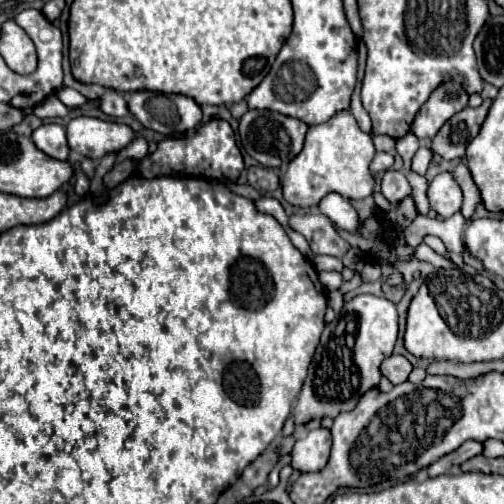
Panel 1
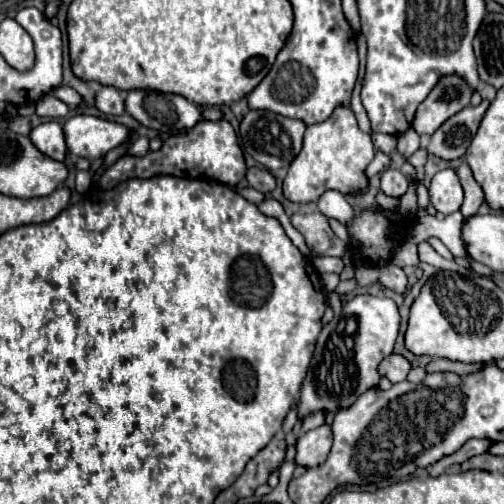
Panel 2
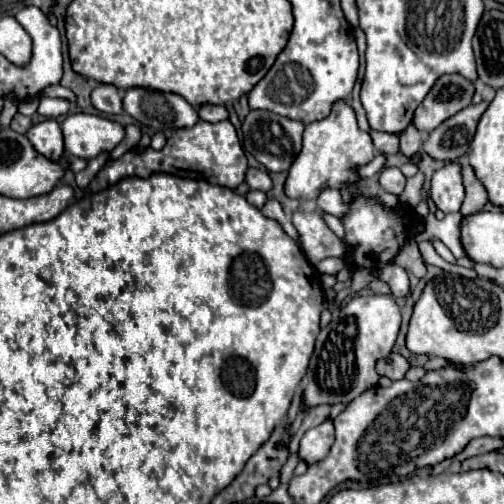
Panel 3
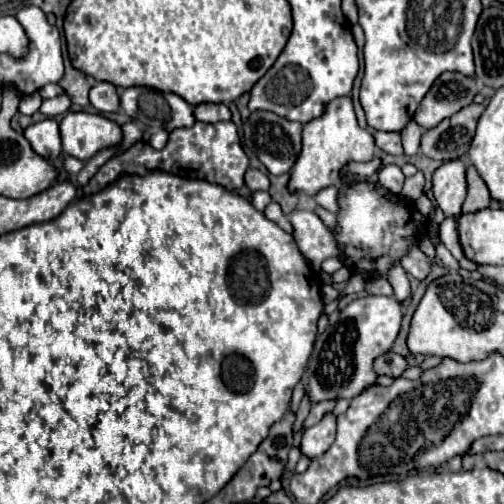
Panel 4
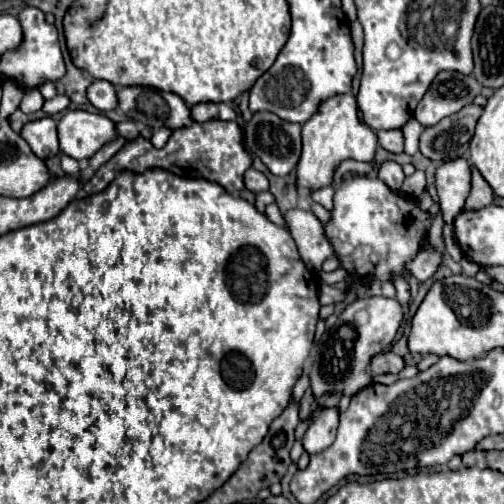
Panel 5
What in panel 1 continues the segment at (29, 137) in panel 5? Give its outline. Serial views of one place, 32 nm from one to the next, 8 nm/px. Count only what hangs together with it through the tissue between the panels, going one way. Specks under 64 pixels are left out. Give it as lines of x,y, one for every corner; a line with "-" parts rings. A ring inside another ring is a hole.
42,124
38,130
34,130
32,138
34,138
38,150
48,154
50,158
66,160
70,154
66,130
60,124

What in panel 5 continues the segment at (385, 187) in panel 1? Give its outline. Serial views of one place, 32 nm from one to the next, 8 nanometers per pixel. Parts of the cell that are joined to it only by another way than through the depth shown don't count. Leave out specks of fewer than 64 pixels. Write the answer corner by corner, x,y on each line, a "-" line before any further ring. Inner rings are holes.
384,162
380,164
380,170
378,170
378,178
394,192
400,192
402,188
402,182
404,182
404,172
402,172
402,166
396,164
396,162

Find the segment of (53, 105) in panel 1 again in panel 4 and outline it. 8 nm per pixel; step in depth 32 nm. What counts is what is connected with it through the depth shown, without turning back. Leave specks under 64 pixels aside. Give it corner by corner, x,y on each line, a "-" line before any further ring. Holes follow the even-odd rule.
56,96
56,98
50,98
50,100
42,100
42,106
40,106
40,112
48,118
54,118
58,114
66,114
68,108
70,108
70,98
68,96

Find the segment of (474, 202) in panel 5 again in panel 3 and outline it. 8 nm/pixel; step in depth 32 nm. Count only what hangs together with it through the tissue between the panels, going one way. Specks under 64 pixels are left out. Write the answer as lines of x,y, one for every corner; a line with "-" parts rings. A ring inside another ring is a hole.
460,160
462,164
462,182
464,182
464,190
466,190
466,198
462,204
462,216
470,216
482,210
482,206
488,202
488,196
484,192
484,186
476,180
472,166
466,160

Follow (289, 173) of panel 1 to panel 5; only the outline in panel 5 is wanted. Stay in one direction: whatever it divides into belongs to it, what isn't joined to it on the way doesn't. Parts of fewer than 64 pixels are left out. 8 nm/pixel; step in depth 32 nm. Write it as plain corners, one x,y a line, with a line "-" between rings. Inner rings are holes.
354,94
334,96
332,100
320,104
320,112
302,126
302,156
294,168
296,186
306,188
308,192
330,186
334,182
336,168
344,160
354,158
358,162
370,162
374,160
374,154
376,154
376,134
366,124
360,124
356,116

